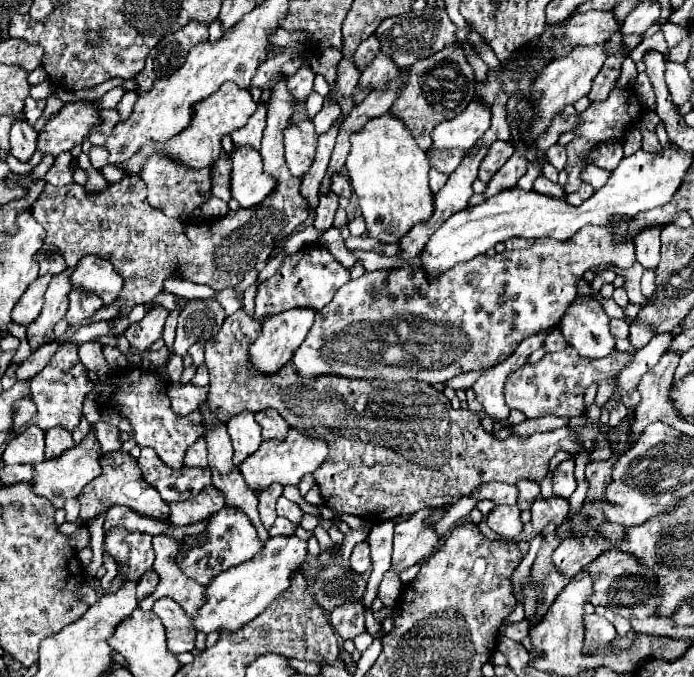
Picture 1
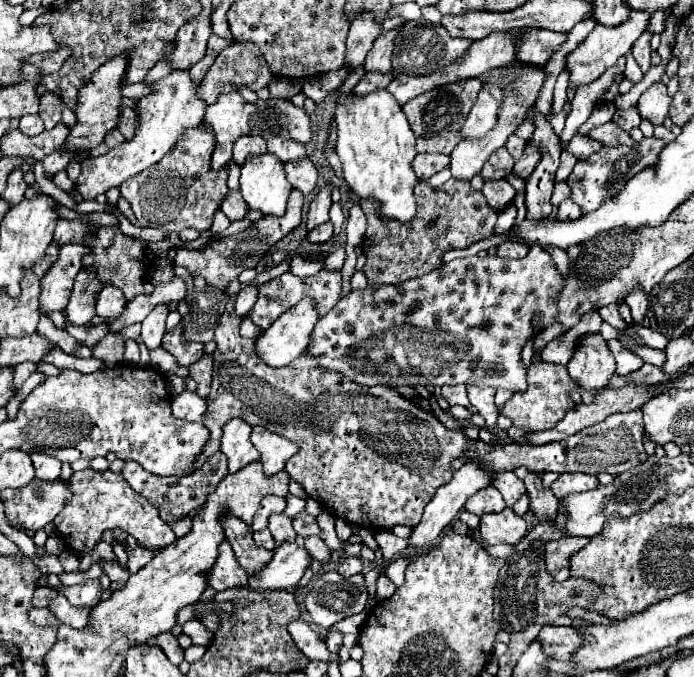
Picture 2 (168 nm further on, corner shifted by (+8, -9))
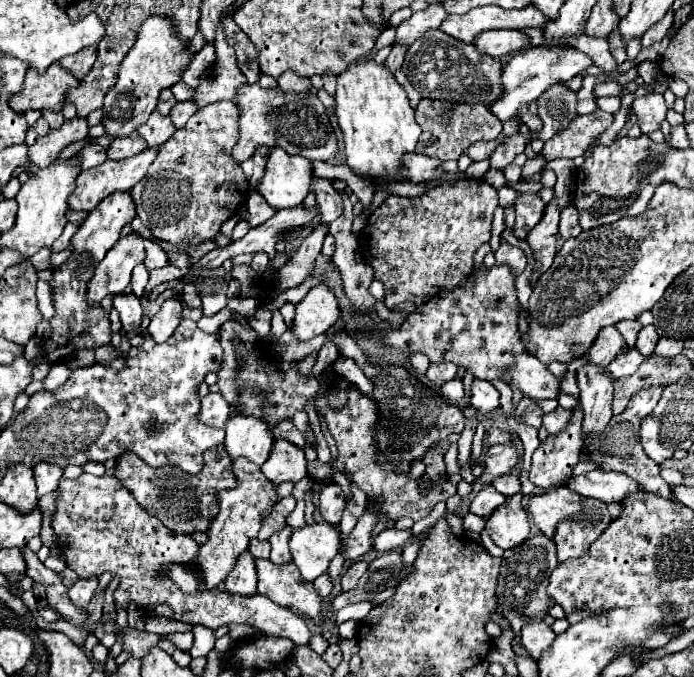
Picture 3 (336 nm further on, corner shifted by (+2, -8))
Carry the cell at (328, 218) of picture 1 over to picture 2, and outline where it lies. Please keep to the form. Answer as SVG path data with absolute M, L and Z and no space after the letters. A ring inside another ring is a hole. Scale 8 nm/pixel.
M325 223L325 225L317 227L313 233L307 235L307 239L309 239L311 243L325 243L325 241L329 241L331 237L333 237L333 225L331 225L331 223Z

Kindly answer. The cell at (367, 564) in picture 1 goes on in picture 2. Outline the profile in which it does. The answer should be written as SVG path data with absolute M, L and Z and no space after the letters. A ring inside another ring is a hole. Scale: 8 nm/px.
M347 557L347 559L343 559L343 561L339 563L337 573L339 573L341 577L349 579L351 575L361 573L361 569L363 569L363 563L361 563L361 559L359 559L359 557Z

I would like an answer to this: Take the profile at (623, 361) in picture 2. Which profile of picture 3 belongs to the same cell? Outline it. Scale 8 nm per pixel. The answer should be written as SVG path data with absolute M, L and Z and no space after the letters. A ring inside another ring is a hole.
M627 348L627 352L619 352L619 358L615 358L607 368L615 378L623 378L631 376L631 372L635 372L635 368L643 364L643 360L647 358L637 348Z

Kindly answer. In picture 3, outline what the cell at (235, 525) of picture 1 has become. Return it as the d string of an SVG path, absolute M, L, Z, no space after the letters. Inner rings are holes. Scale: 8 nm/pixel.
M249 552L239 554L235 568L227 574L225 586L233 594L253 596L257 594L257 572L255 572L255 558Z

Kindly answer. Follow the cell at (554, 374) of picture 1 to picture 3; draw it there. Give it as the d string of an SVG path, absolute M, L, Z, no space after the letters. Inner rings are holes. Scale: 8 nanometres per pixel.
M557 406L553 412L543 414L543 428L549 434L555 434L555 432L559 432L567 424L567 420L571 420L571 410Z

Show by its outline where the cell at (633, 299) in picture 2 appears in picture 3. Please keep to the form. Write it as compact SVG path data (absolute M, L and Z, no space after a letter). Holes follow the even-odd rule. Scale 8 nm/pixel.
M643 326L641 332L639 332L639 338L637 338L635 348L639 348L639 352L641 352L643 356L651 356L657 340L659 340L659 336L657 336L655 328L653 328L653 326Z

